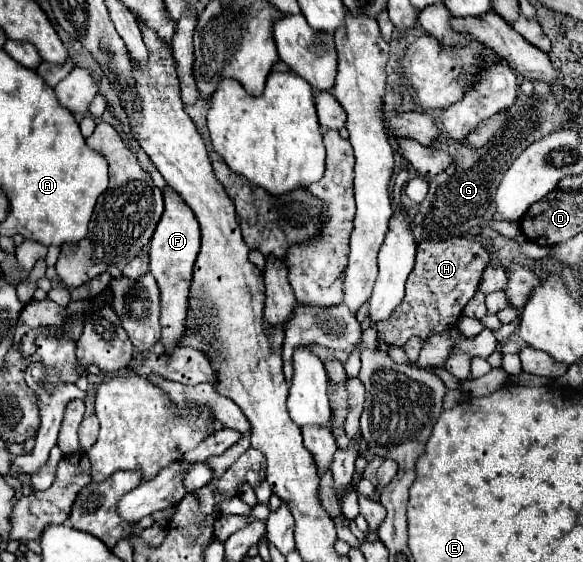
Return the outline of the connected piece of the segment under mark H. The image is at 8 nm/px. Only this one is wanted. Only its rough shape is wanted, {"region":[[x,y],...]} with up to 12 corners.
{"region":[[422,239],[398,311],[402,347],[458,323],[490,261],[474,239]]}

